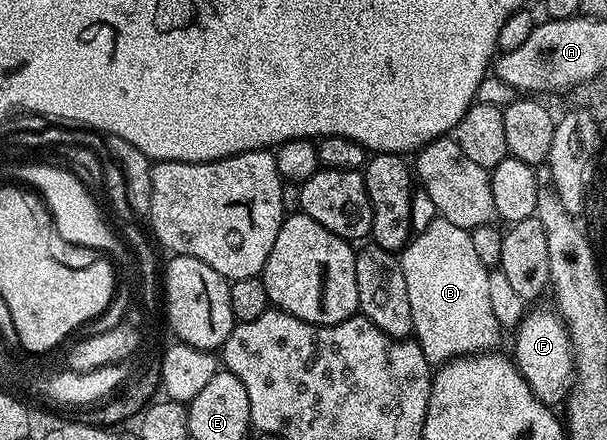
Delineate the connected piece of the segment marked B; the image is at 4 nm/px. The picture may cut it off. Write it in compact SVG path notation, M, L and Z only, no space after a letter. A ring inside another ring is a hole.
M435 216L433 220L413 234L410 244L401 250L400 260L412 309L413 340L424 351L424 359L428 359L430 366L441 367L455 357L468 357L472 353L493 350L497 346L494 344L504 336L504 330L497 322L492 311L491 296L488 295L491 270L480 263L480 258L476 256L470 230L456 227L456 223L448 223L448 219L443 217Z

